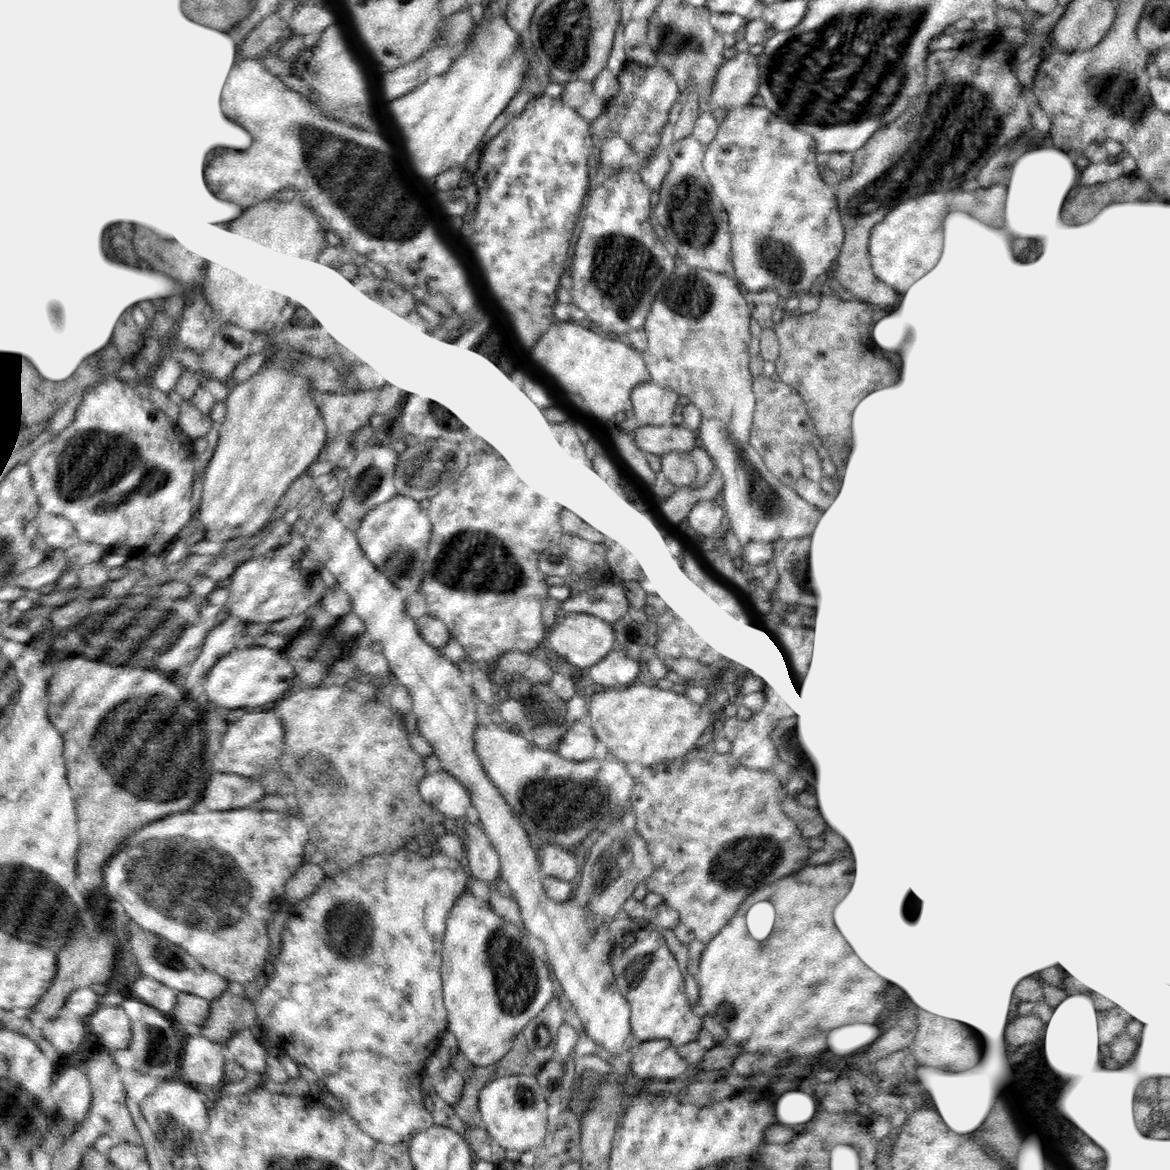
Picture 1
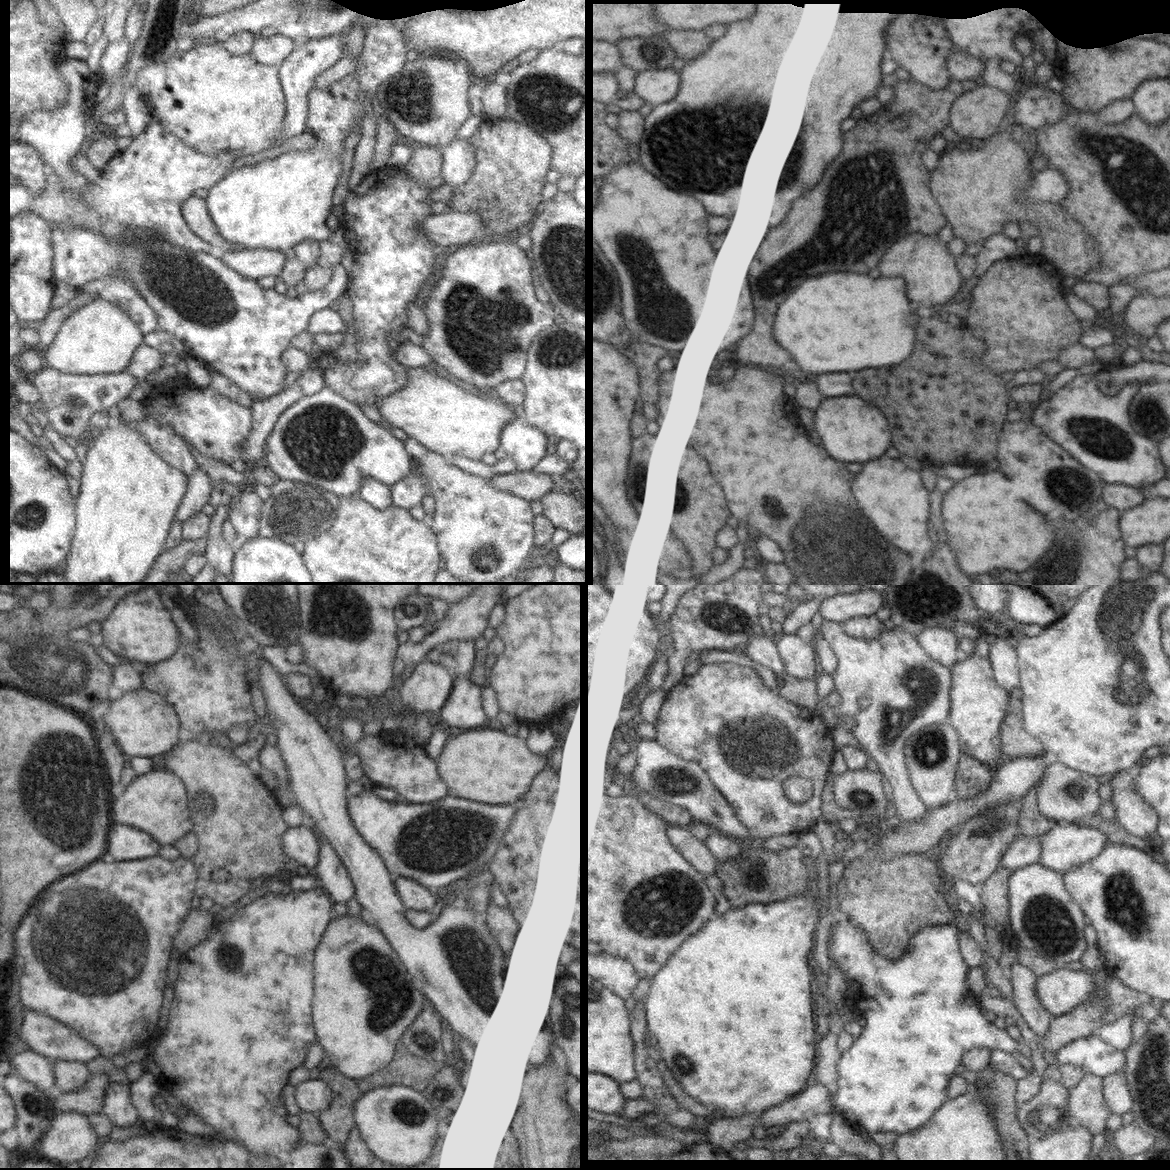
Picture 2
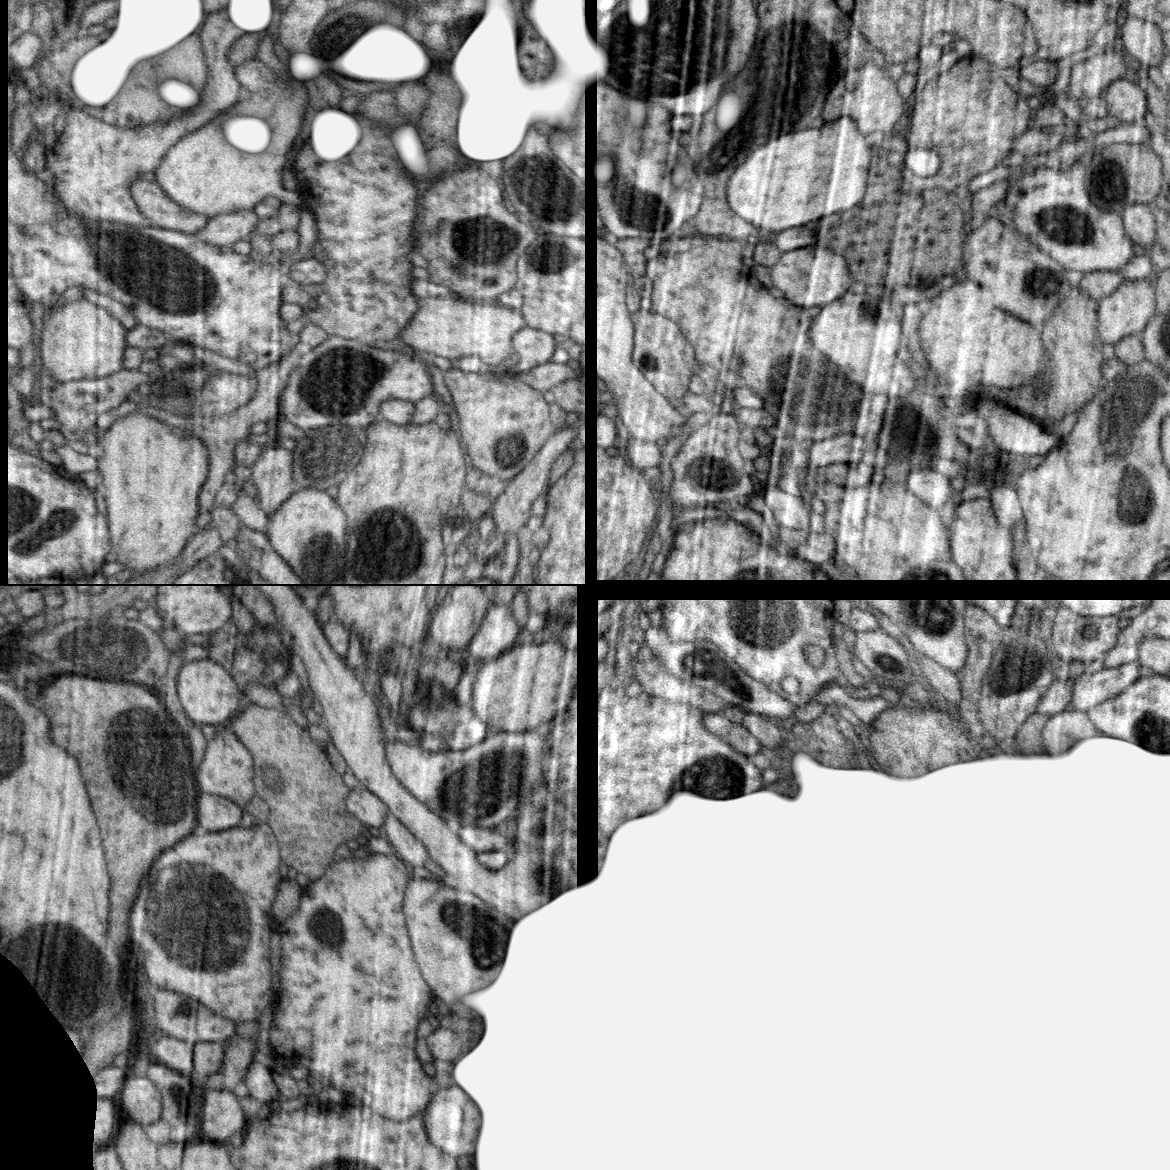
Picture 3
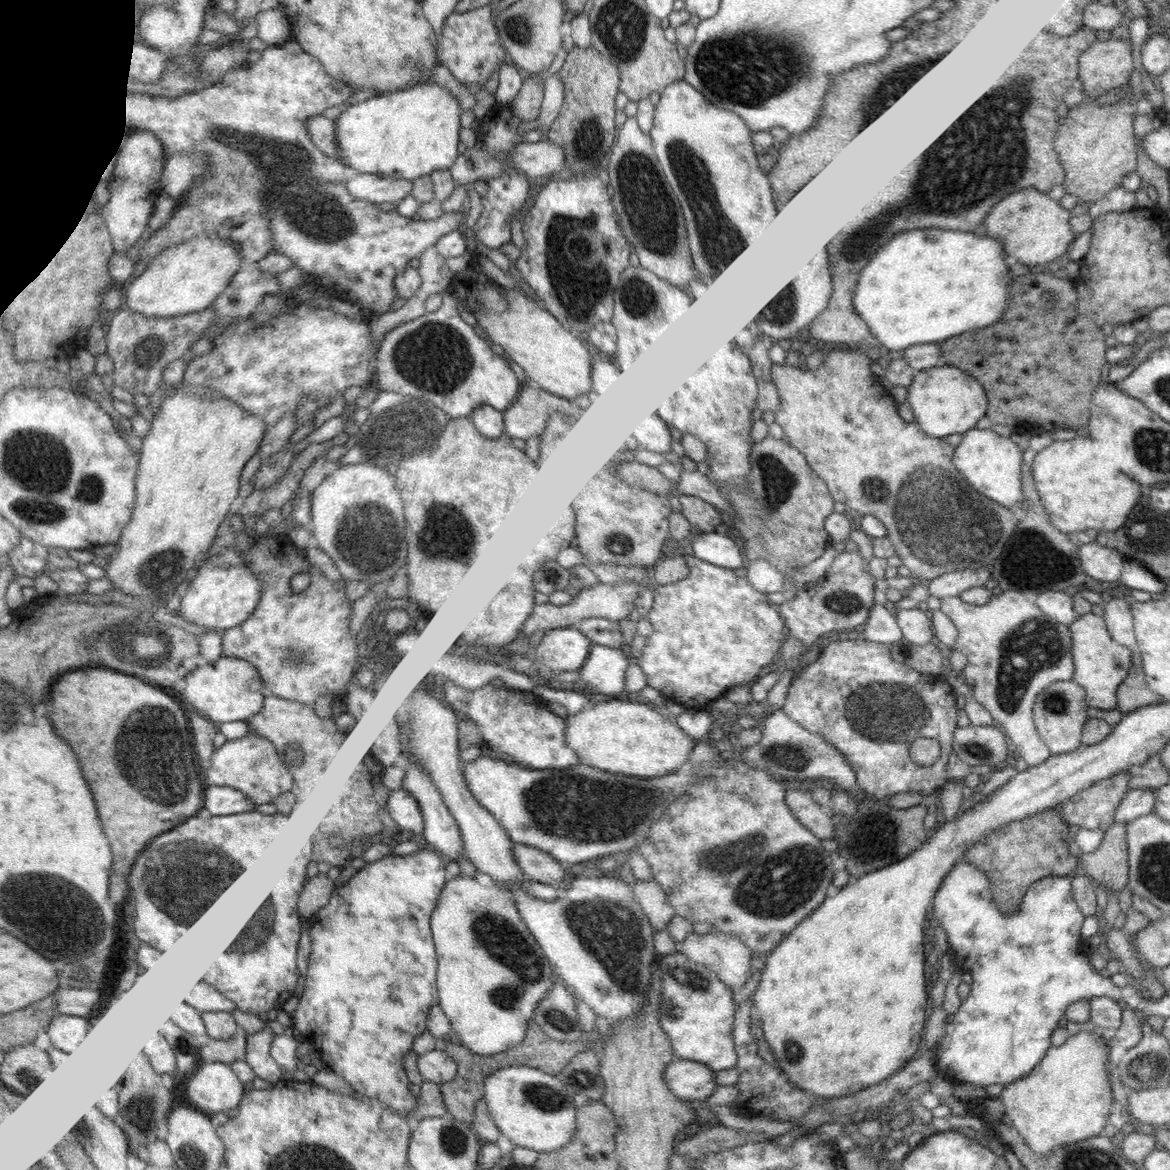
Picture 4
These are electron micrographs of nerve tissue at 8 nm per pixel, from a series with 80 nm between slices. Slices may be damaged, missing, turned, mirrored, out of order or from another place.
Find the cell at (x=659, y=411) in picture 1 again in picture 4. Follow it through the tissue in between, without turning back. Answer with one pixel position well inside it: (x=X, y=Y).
(x=651, y=431)

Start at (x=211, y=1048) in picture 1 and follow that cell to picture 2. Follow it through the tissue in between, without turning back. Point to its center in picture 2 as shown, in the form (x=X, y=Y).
(x=73, y=1138)

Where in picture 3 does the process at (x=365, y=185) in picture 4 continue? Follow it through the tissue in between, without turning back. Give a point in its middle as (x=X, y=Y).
(x=230, y=229)

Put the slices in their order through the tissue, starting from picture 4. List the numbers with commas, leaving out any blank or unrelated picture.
4, 2, 3, 1

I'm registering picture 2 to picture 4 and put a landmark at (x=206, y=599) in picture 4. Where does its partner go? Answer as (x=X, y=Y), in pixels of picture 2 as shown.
(x=122, y=630)

